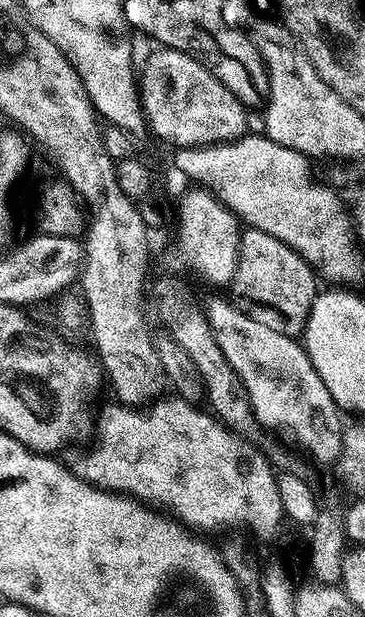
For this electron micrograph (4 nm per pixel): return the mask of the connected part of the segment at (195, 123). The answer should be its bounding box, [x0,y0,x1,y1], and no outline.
[139,48,248,147]

